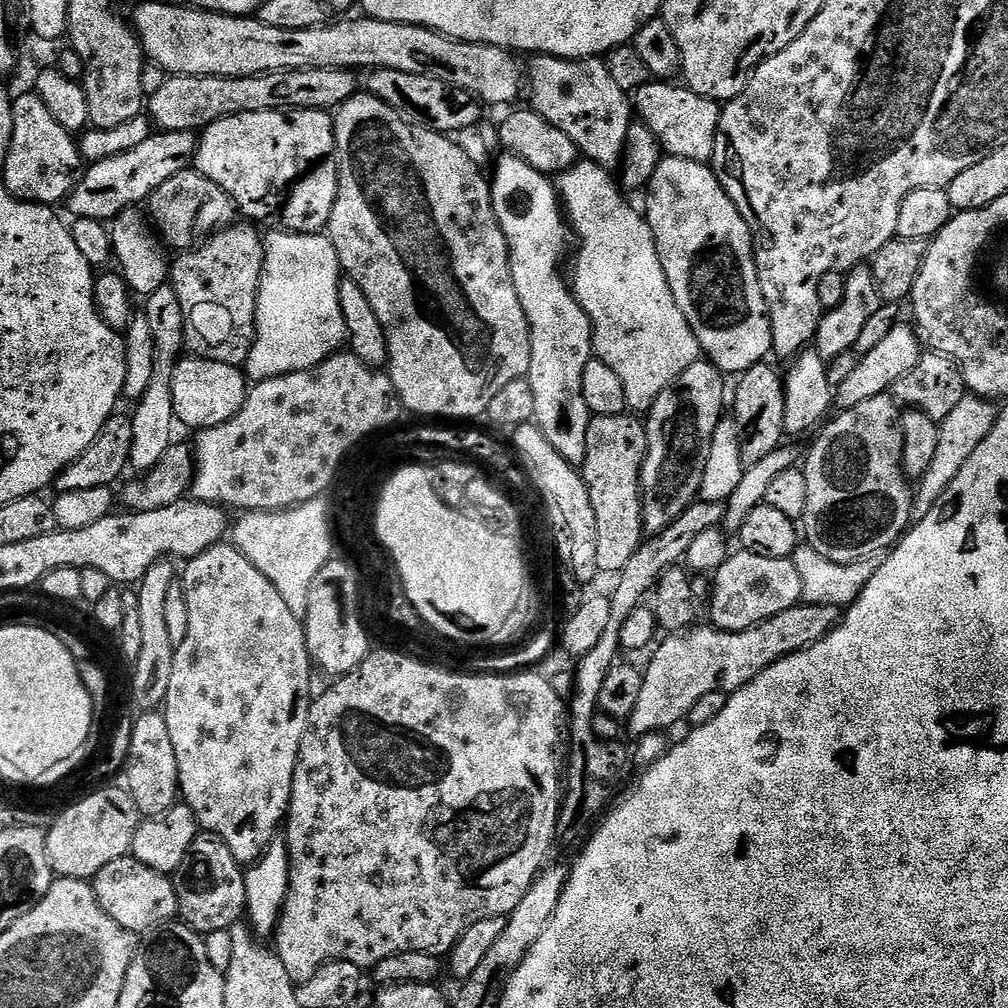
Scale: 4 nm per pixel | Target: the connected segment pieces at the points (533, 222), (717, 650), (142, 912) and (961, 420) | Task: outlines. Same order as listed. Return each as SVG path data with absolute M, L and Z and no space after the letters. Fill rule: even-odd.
M511 154L501 155L496 164L496 173L491 173L492 205L494 214L502 226L502 234L506 234L510 266L514 278L514 290L518 290L518 302L522 302L522 310L528 319L532 335L532 353L530 354L530 370L527 379L534 390L535 423L546 434L550 446L566 458L566 462L577 466L583 465L586 458L586 434L590 413L586 399L583 397L583 375L586 374L587 364L593 360L592 323L576 301L569 281L560 273L560 263L569 259L570 249L574 244L574 236L570 225L562 211L562 201L557 185L552 184L545 173L534 170L522 158Z
M801 602L741 632L722 632L715 626L693 626L686 632L664 638L668 640L661 639L651 653L653 656L648 668L643 669L641 695L634 714L626 721L627 731L632 731L633 737L639 738L651 732L664 732L675 724L683 725L702 698L712 692L737 692L783 656L801 652L803 648L826 638L826 634L833 632L841 619L839 608Z
M130 854L102 866L98 874L90 881L94 894L98 898L98 906L118 926L122 926L133 934L151 933L153 930L177 919L180 907L176 897L176 885L169 877L158 870L150 870L150 866L142 866Z
M965 394L962 402L958 402L958 406L954 406L954 411L946 414L946 418L939 421L938 451L934 453L934 462L930 465L930 470L926 470L926 474L915 489L912 501L913 521L926 518L926 514L930 514L934 502L938 502L938 498L942 498L942 494L946 494L950 482L954 482L954 478L958 478L958 470L962 470L962 466L966 466L970 454L974 454L974 450L978 450L978 446L982 446L982 442L988 437L990 430L994 430L997 415L998 408L993 401Z

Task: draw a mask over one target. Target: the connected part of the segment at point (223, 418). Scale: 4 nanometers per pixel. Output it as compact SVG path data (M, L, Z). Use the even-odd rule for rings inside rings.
M182 358L174 370L174 414L191 430L203 430L230 422L242 410L250 381L237 365L203 358Z

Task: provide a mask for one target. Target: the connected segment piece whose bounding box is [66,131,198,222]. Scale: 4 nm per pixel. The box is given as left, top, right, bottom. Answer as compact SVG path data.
M157 131L142 146L134 146L134 150L126 150L126 154L118 154L114 158L106 158L97 164L88 164L82 175L72 187L66 201L66 207L75 219L94 218L112 222L116 216L127 208L143 205L166 178L174 178L174 174L189 171L196 155L197 133L194 132L162 132Z

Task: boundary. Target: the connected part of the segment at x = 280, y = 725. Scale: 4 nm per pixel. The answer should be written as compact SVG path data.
M221 542L187 561L182 568L182 587L186 594L186 610L190 610L190 626L186 630L186 638L176 645L174 654L174 670L170 670L170 686L162 705L166 718L166 726L170 726L170 738L174 741L174 758L178 758L178 778L180 779L180 796L183 803L194 810L201 829L212 832L226 846L230 846L230 854L241 866L251 866L267 852L269 846L277 839L276 831L281 831L288 814L288 803L292 797L294 770L298 762L298 754L302 746L304 731L308 725L308 711L313 702L310 694L310 678L314 675L312 659L308 657L308 647L304 637L304 626L301 617L290 611L282 594L236 549L231 542Z

